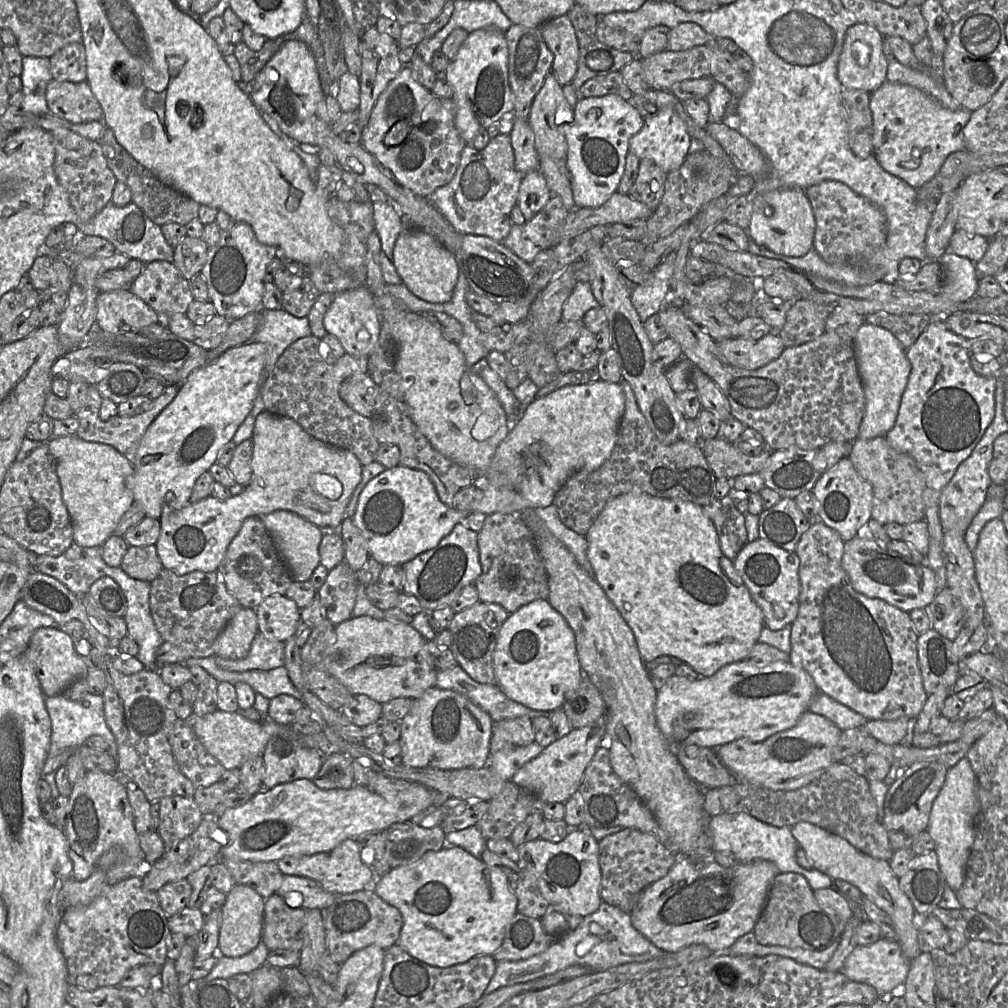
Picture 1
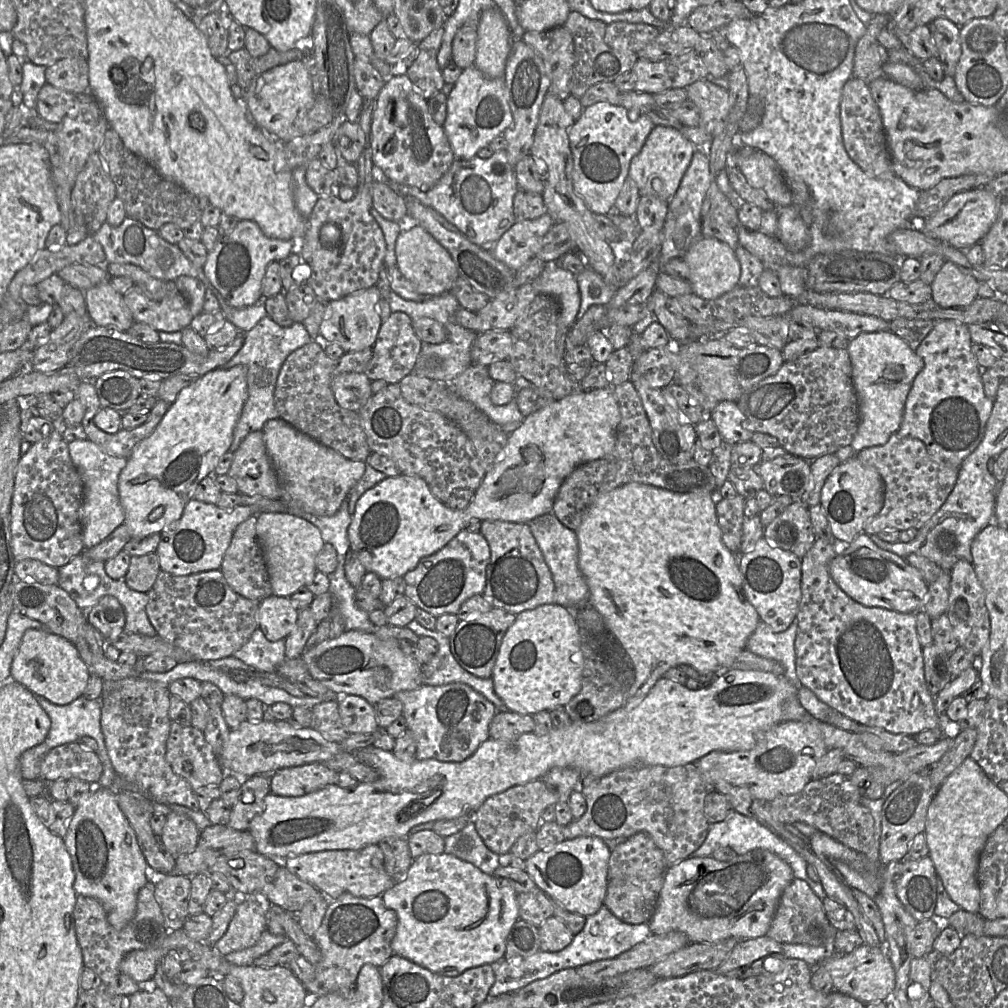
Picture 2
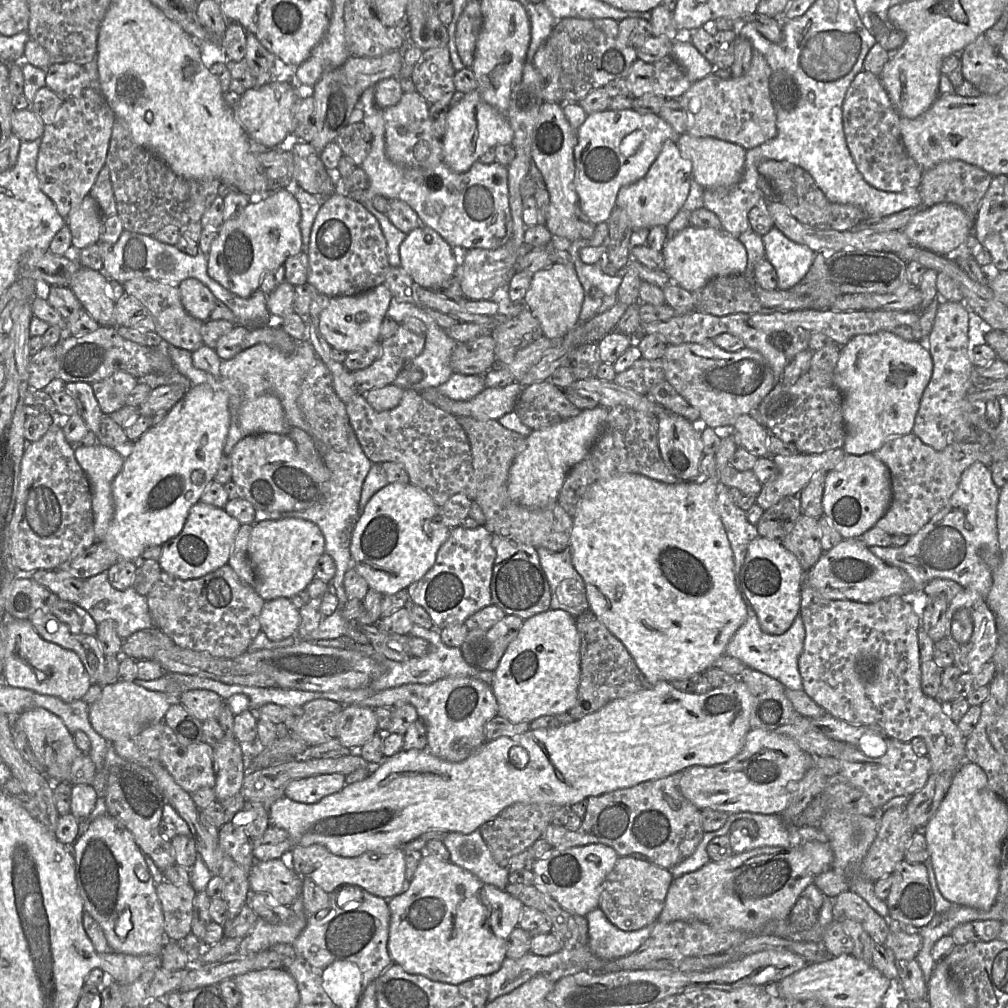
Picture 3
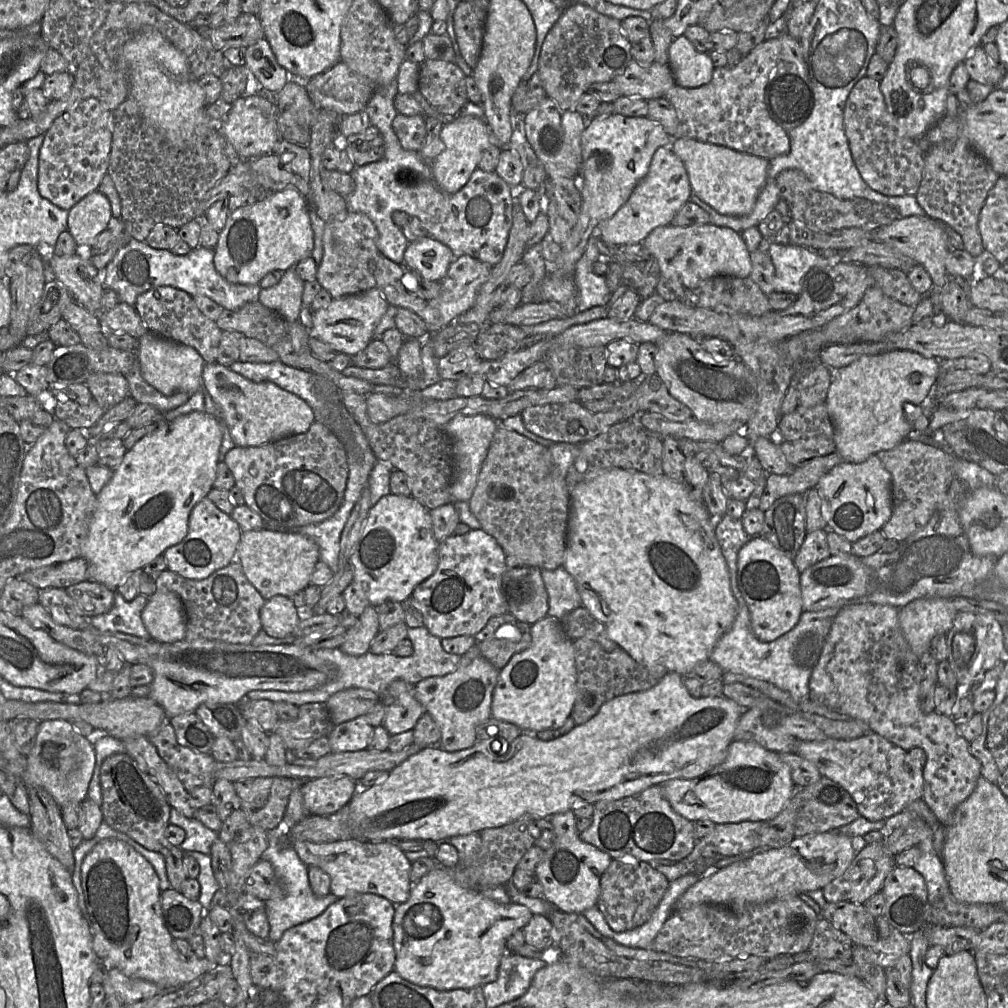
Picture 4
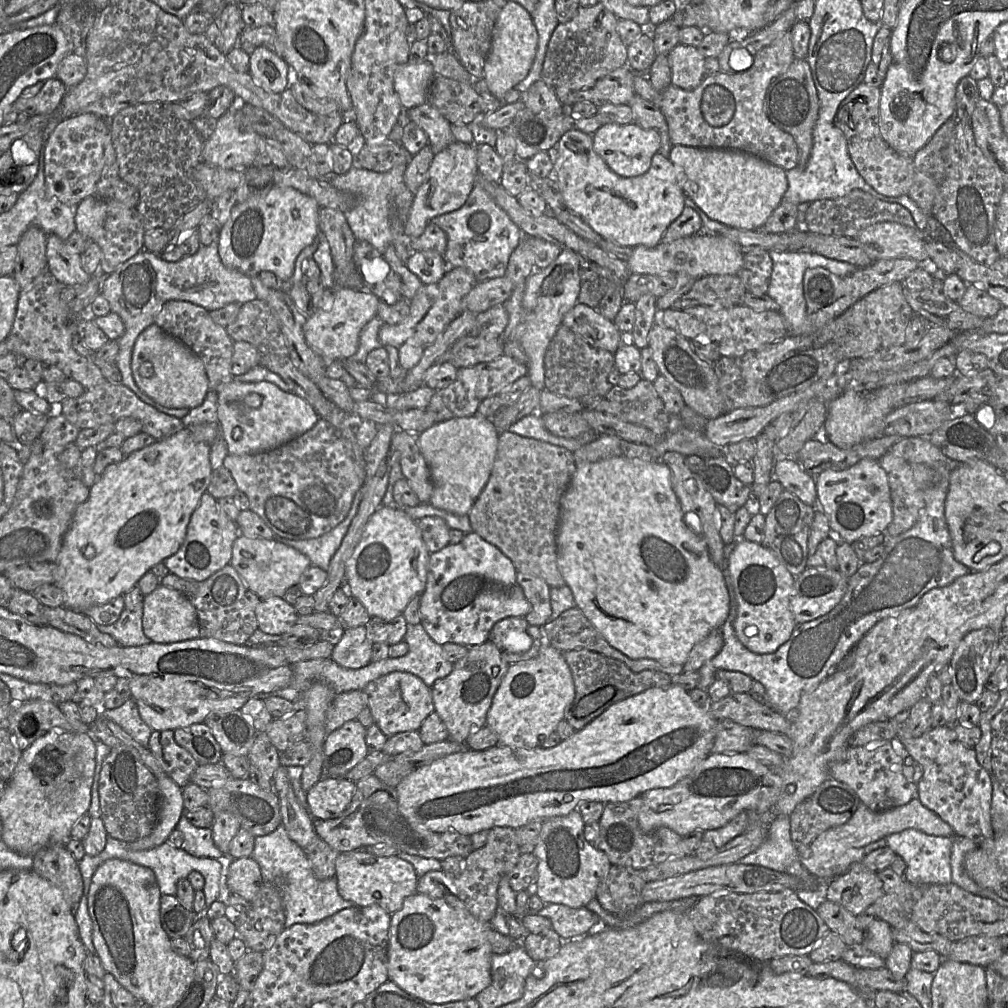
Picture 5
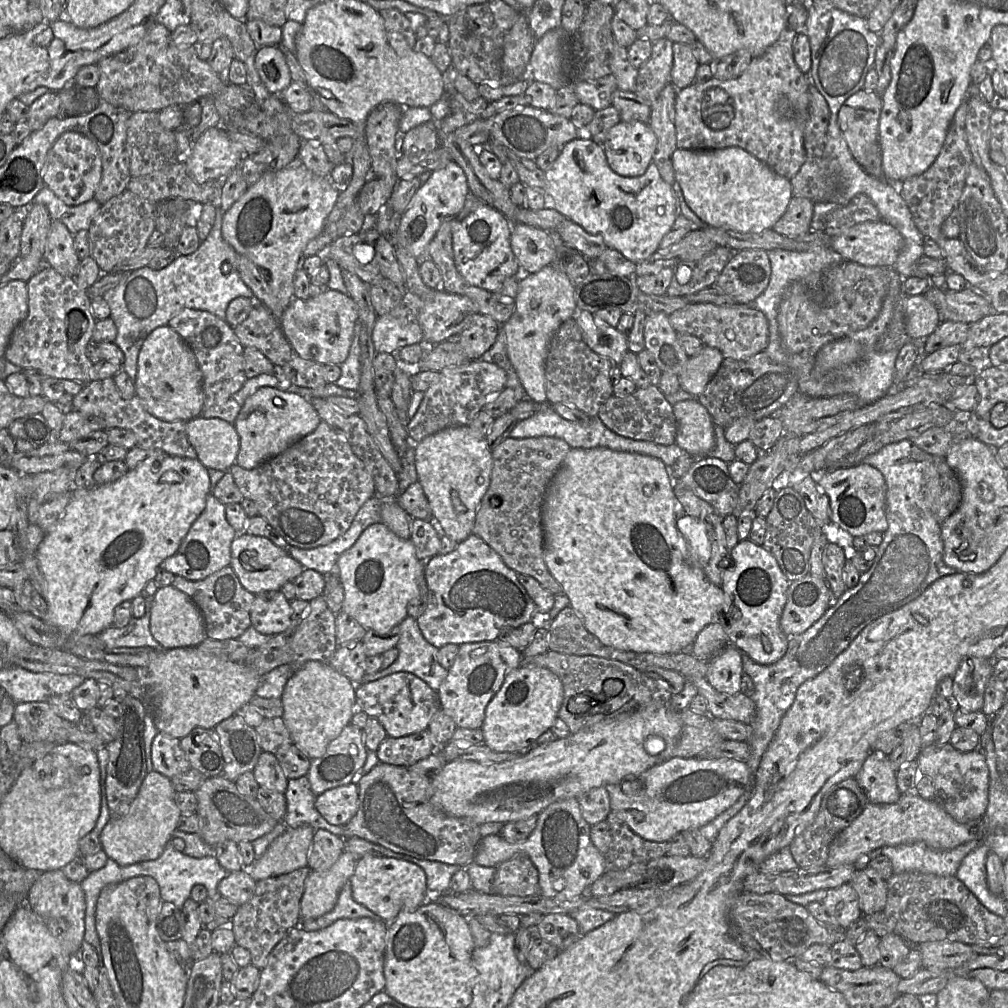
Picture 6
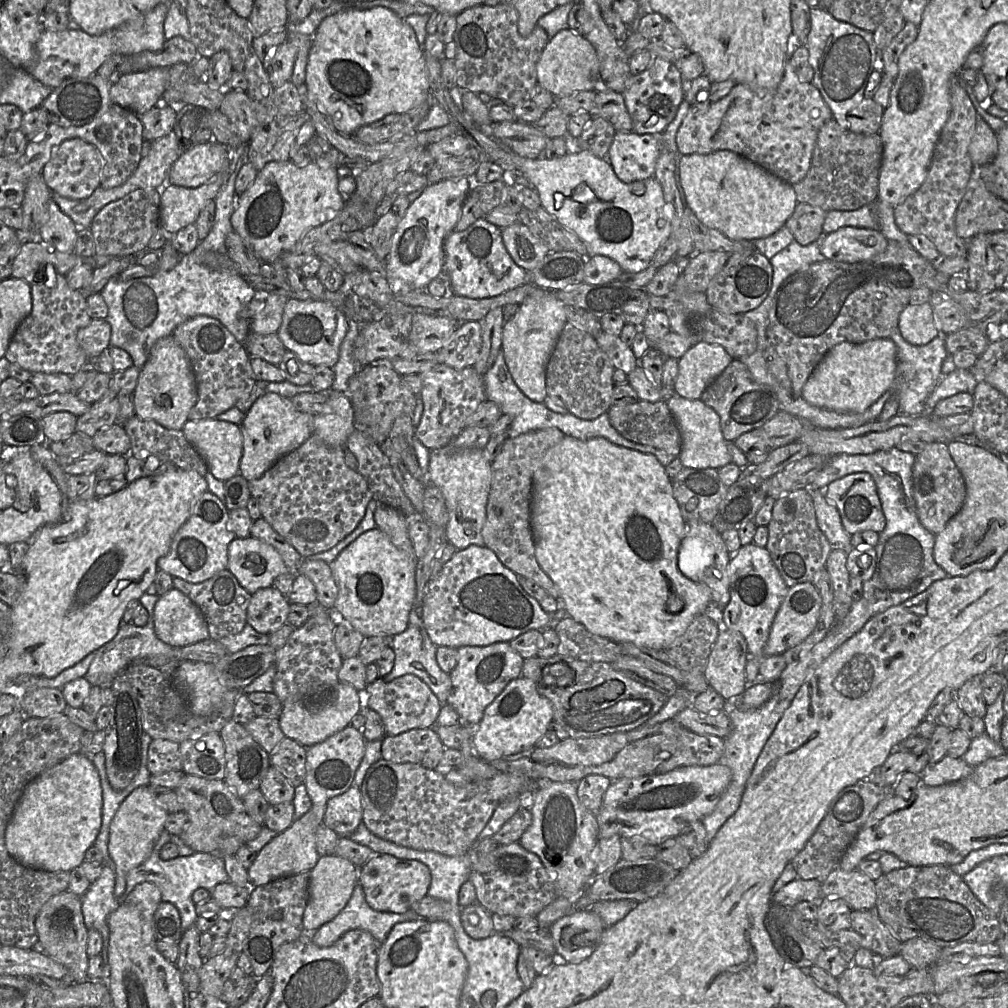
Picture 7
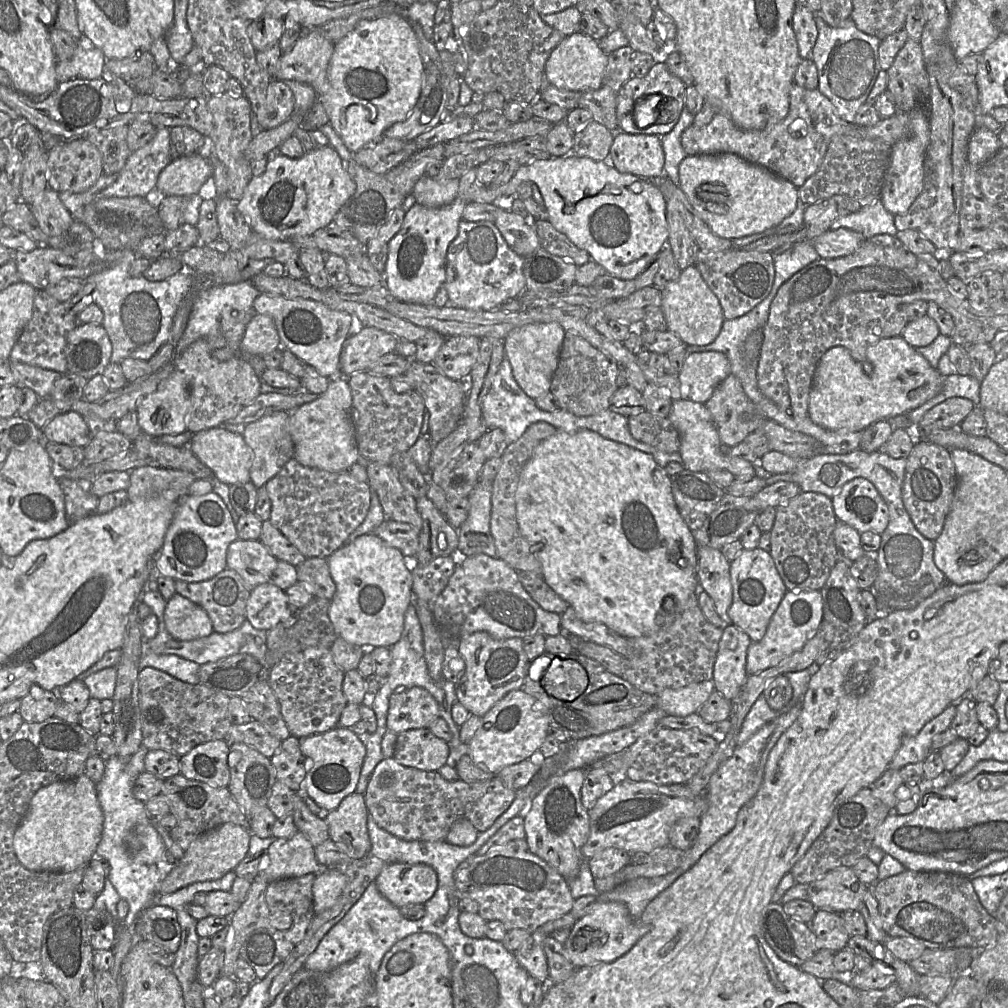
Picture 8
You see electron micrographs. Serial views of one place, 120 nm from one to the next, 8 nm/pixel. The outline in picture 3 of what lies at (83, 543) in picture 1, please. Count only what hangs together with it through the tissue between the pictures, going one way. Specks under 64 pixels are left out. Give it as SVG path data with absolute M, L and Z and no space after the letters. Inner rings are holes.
M101 444L75 445L74 455L91 487L95 541L103 540L114 513L111 485L124 458L115 449Z

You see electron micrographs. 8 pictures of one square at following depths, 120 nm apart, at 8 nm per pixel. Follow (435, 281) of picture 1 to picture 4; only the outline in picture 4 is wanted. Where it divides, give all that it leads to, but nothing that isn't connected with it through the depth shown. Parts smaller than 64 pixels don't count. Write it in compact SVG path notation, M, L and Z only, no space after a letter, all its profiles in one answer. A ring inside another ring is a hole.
M430 236L410 242L404 252L404 264L428 281L441 281L454 259L448 246Z

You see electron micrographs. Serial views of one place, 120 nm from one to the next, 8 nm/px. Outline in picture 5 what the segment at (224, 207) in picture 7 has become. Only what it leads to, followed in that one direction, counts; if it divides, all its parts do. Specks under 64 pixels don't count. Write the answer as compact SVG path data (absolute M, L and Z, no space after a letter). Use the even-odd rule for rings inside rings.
M218 239L207 246L200 245L194 254L184 256L175 262L167 262L161 258L160 254L143 249L107 277L101 293L108 300L111 311L120 316L125 327L124 334L116 340L119 346L116 364L122 375L121 384L131 389L146 404L180 419L190 409L164 407L143 393L137 386L131 369L132 352L137 337L146 327L154 323L164 303L170 300L188 301L210 312L229 303L243 304L257 299L251 278L222 263L218 254Z

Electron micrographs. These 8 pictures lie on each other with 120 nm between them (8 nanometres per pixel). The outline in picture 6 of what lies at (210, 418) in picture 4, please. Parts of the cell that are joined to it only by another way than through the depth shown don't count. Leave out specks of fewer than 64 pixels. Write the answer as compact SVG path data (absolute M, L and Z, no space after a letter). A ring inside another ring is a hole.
M166 456L159 463L156 458L146 458L144 461L133 469L128 470L124 476L117 481L96 486L85 490L81 488L72 489L71 501L67 505L63 516L52 527L52 529L45 534L44 539L40 543L35 554L41 573L46 582L46 596L45 600L48 605L47 614L44 622L51 625L60 631L70 635L98 635L113 624L114 610L124 601L132 601L136 596L140 595L147 583L154 580L160 564L168 557L174 555L183 538L187 535L193 522L198 518L206 505L206 497L211 492L210 477L208 469L200 462L198 458L190 459L179 456Z

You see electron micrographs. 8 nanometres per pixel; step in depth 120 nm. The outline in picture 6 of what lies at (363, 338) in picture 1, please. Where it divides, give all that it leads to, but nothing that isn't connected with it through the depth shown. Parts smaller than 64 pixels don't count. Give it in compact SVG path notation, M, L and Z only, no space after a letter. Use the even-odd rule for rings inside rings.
M329 289L306 300L293 298L280 319L280 325L286 339L300 357L320 364L341 365L348 357L358 319L358 306L353 298Z

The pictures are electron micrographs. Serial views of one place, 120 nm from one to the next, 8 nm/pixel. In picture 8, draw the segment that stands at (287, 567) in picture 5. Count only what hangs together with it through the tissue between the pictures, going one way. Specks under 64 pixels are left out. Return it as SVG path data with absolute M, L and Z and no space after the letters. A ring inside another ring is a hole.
M240 539L229 545L226 561L227 568L240 576L249 591L260 584L270 582L278 563L259 540Z

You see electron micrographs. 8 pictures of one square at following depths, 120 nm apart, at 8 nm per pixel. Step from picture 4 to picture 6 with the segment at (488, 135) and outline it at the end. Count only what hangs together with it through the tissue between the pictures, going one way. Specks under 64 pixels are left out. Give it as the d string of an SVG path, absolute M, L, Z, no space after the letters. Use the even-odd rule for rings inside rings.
M451 161L442 169L433 171L427 181L418 189L403 214L396 232L398 244L415 257L418 264L426 259L431 259L429 244L443 222L456 218L464 207L469 192L466 174L455 161Z

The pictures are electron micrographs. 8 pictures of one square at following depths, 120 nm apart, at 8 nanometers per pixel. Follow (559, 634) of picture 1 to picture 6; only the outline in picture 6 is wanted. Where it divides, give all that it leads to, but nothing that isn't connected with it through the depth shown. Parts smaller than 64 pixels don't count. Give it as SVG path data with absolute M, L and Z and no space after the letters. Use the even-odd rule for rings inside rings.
M520 665L506 677L485 709L481 727L484 744L496 752L518 752L535 746L538 737L551 729L564 697L559 677L546 668Z

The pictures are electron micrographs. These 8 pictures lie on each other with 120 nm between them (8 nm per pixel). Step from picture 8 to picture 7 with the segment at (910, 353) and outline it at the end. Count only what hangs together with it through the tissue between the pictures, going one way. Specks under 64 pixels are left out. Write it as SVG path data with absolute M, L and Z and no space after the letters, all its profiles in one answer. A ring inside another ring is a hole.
M890 338L863 343L841 342L817 364L802 390L810 405L839 412L863 413L892 386L897 368L897 347Z

